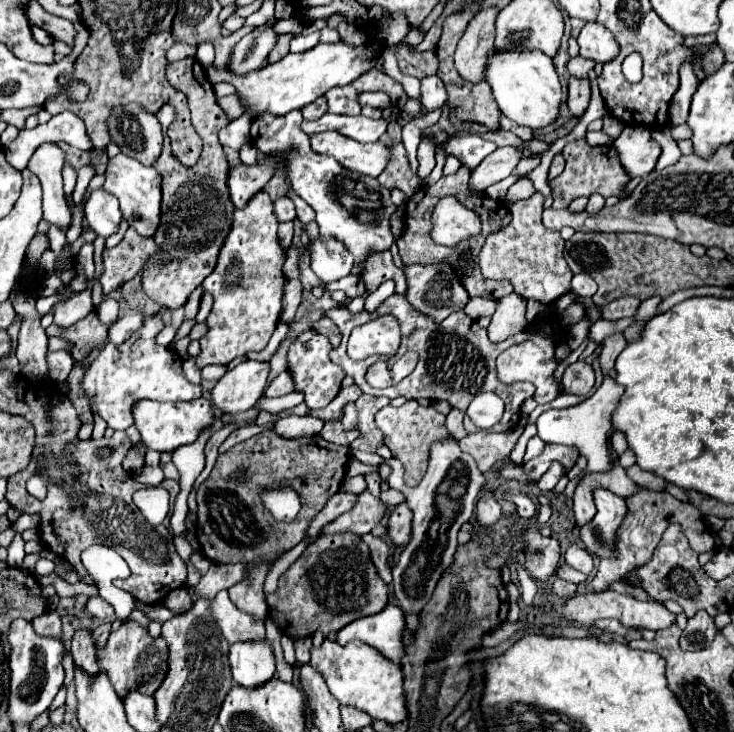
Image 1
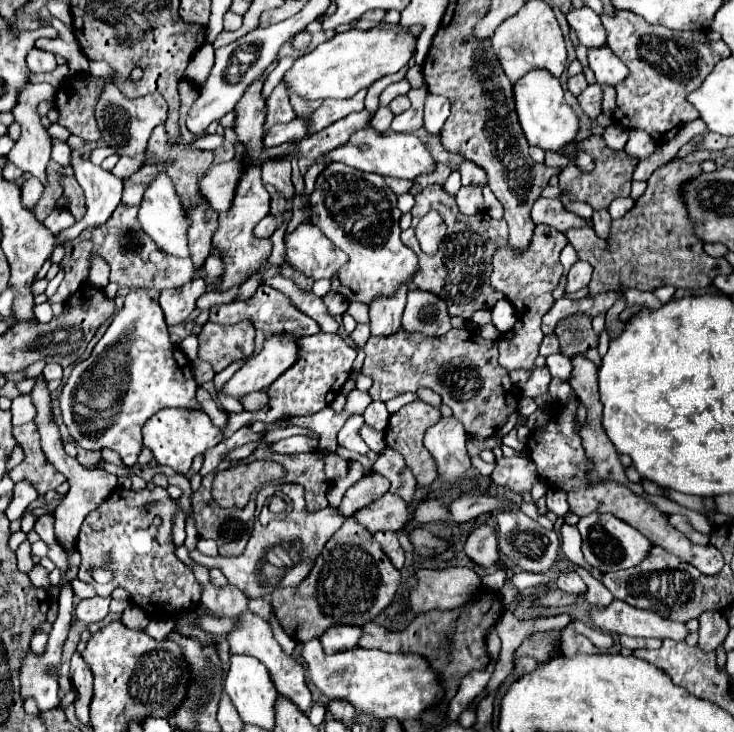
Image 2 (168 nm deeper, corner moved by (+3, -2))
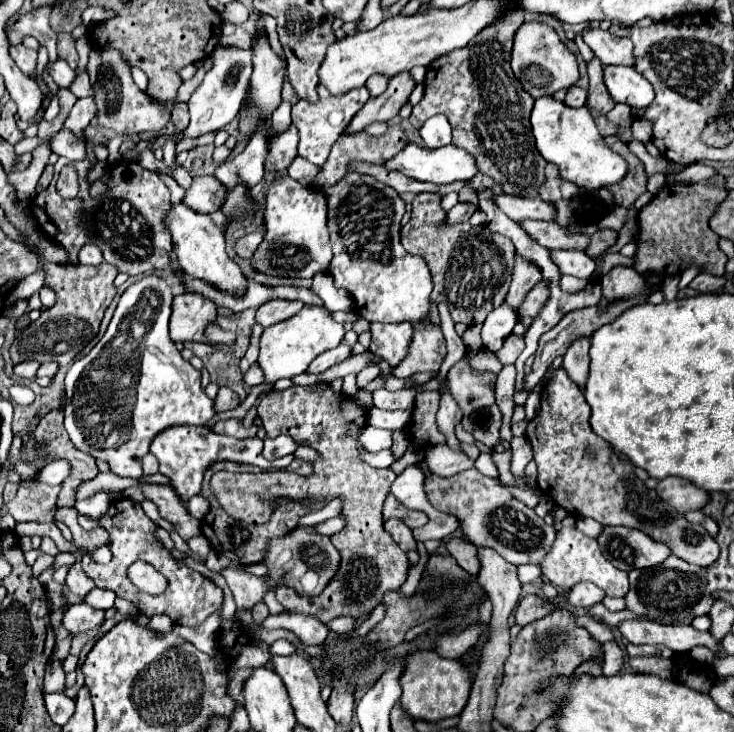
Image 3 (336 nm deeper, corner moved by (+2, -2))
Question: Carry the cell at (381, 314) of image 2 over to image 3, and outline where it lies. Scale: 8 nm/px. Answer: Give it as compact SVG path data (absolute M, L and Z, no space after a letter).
M372 323L370 325L372 343L370 351L390 363L390 367L396 367L404 361L408 355L408 345L412 341L412 327L406 323Z

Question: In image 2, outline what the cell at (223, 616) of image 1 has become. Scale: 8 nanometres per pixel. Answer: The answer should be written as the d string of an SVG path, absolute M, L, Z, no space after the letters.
M249 609L239 613L235 617L235 627L225 635L229 647L231 647L231 653L241 653L241 655L251 655L251 657L257 657L261 663L265 663L265 667L269 669L269 675L277 687L277 691L281 695L285 695L287 699L291 699L301 711L307 711L309 705L311 705L311 693L305 685L305 671L303 671L303 665L291 657L291 655L285 655L279 647L279 643L275 641L273 633L271 633L271 625L267 621L263 621L259 615L251 613Z

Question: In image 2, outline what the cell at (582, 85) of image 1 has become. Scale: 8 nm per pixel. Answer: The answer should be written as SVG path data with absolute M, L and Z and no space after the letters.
M589 85L579 97L579 107L583 109L583 113L589 117L589 119L595 119L599 113L601 113L601 89L599 85Z

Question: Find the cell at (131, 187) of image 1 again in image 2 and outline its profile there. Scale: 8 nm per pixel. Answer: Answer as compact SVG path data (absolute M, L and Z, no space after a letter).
M159 173L153 177L153 181L147 185L145 189L145 195L143 195L143 201L139 205L139 225L141 229L155 241L155 245L171 255L177 255L177 257L189 257L189 249L187 249L187 227L189 227L189 219L183 215L183 209L181 209L181 203L179 203L179 197L175 195L175 189L173 189L173 183L171 179L165 175L165 173Z

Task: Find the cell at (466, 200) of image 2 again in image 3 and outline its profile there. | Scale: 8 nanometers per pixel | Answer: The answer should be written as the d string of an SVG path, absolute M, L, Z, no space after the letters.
M458 203L456 207L452 207L452 209L446 213L444 223L446 223L446 225L464 223L464 221L468 221L468 219L472 217L472 213L474 213L474 211L476 211L476 207L474 207L474 205L470 205L470 203Z

